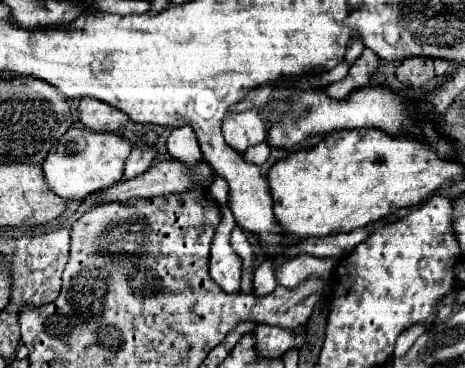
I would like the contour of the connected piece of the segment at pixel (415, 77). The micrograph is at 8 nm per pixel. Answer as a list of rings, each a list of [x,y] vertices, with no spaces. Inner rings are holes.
[[[411,57],[399,63],[397,71],[395,71],[399,81],[411,83],[411,85],[425,85],[427,81],[431,81],[435,77],[433,73],[433,59],[429,57]]]

